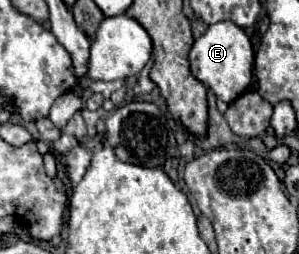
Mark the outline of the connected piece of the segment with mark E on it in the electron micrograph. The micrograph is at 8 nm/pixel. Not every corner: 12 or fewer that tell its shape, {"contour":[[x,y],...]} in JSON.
{"contour":[[234,22],[208,26],[190,72],[234,102],[252,82],[254,50]]}

